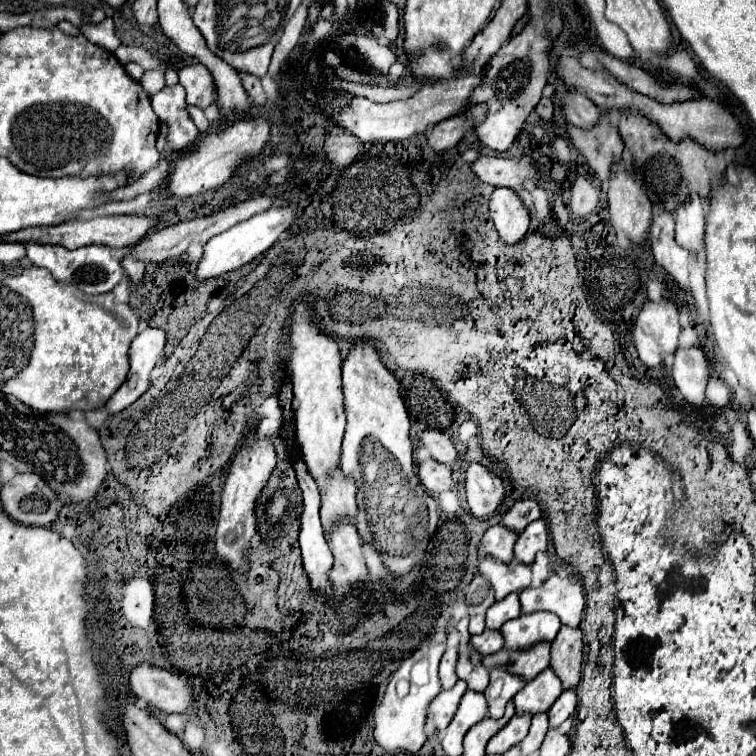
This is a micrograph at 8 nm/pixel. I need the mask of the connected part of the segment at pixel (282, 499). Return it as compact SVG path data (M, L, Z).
M277 491L271 505L267 507L267 515L269 515L271 523L277 523L277 519L285 513L285 509L287 509L287 497L283 491Z

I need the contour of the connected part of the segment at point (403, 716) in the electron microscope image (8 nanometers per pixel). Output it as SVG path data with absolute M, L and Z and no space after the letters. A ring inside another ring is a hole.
M445 643L437 645L425 645L413 653L413 657L405 659L403 665L393 673L393 679L387 685L385 697L381 705L375 709L373 715L373 737L379 747L383 747L387 753L417 753L427 735L425 735L425 715L429 703L437 697L441 691L441 683L437 677L439 659L445 651Z

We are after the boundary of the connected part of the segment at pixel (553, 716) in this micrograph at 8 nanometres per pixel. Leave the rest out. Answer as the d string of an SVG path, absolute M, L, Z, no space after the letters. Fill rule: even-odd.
M563 691L563 695L553 703L551 711L547 711L549 715L549 727L559 727L567 717L571 717L575 713L577 707L577 695L575 691Z

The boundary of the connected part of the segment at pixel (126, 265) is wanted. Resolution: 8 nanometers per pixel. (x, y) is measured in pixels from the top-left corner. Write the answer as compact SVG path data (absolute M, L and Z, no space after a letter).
M123 257L121 259L121 265L123 265L123 269L127 271L127 275L133 279L133 283L141 283L141 279L143 279L143 271L145 271L145 263L141 263L141 261L137 261L135 257Z

